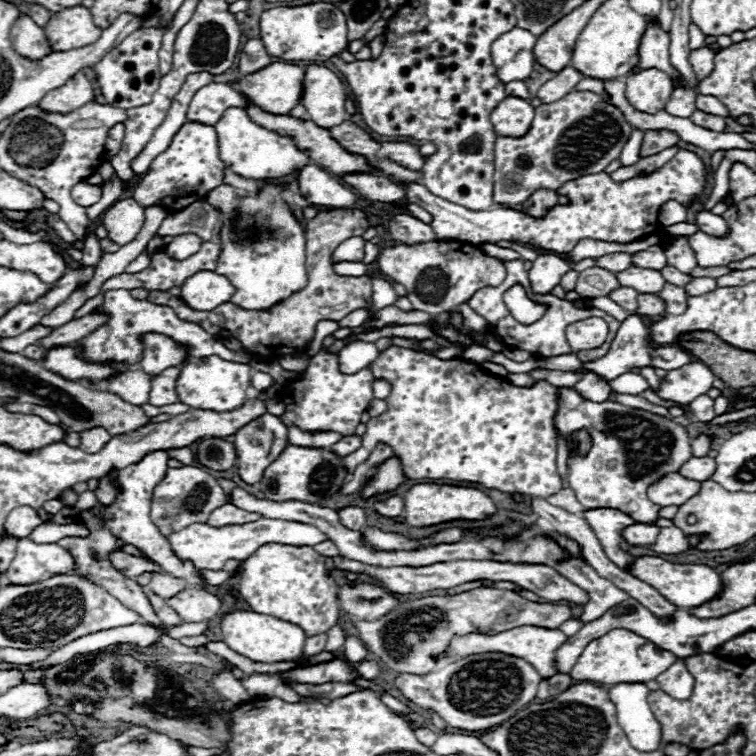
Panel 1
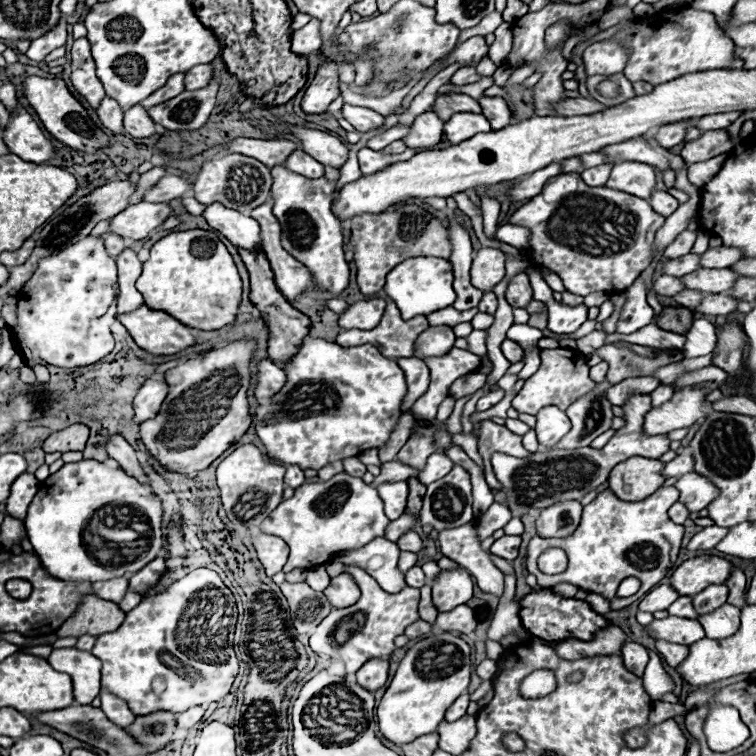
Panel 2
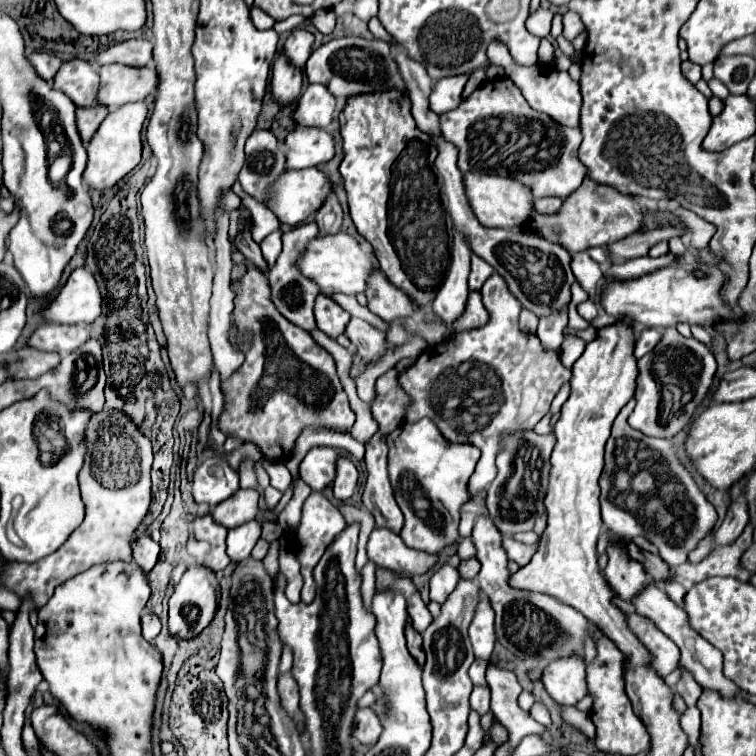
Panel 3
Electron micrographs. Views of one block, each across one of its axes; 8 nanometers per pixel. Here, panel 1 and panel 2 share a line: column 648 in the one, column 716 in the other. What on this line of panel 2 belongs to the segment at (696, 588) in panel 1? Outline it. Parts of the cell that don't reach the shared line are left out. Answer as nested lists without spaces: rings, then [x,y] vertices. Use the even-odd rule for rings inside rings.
[[[698,556],[682,562],[670,582],[680,596],[696,596],[712,584],[726,584],[734,566],[718,556]]]

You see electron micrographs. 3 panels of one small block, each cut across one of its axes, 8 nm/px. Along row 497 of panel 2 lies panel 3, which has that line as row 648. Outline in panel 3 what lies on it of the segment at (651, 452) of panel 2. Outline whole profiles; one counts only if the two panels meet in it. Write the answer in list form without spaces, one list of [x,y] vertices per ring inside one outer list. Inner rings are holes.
[[[482,514],[476,520],[472,540],[476,546],[476,558],[482,560],[482,570],[476,580],[482,592],[490,598],[490,604],[496,612],[498,642],[516,658],[526,662],[538,662],[540,666],[546,666],[558,658],[584,656],[584,638],[588,634],[590,624],[578,610],[562,604],[554,596],[536,594],[528,590],[514,590],[508,586],[508,554],[502,548],[502,534],[488,514]]]

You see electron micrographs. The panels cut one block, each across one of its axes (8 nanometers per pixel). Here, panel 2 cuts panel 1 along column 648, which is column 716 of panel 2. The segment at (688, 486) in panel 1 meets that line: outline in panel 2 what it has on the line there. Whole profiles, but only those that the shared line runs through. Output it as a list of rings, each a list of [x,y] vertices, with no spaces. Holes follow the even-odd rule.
[[[696,472],[682,476],[674,486],[680,490],[680,502],[686,504],[690,512],[700,512],[708,508],[708,502],[714,502],[718,498],[718,488]]]

